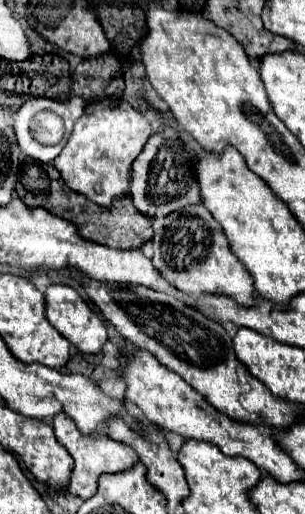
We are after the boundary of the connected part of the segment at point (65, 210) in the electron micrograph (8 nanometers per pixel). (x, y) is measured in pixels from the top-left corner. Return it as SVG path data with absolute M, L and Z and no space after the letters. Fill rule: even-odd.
M30 163L24 167L20 181L16 183L18 197L30 205L30 207L44 207L50 213L56 213L58 217L64 217L66 221L72 221L80 233L80 237L108 245L114 249L138 249L146 241L152 239L152 219L144 217L142 213L136 213L136 207L132 205L132 199L128 195L122 195L120 199L112 201L110 209L100 207L96 203L86 201L86 197L70 191L64 183L52 183L46 169L40 163Z

